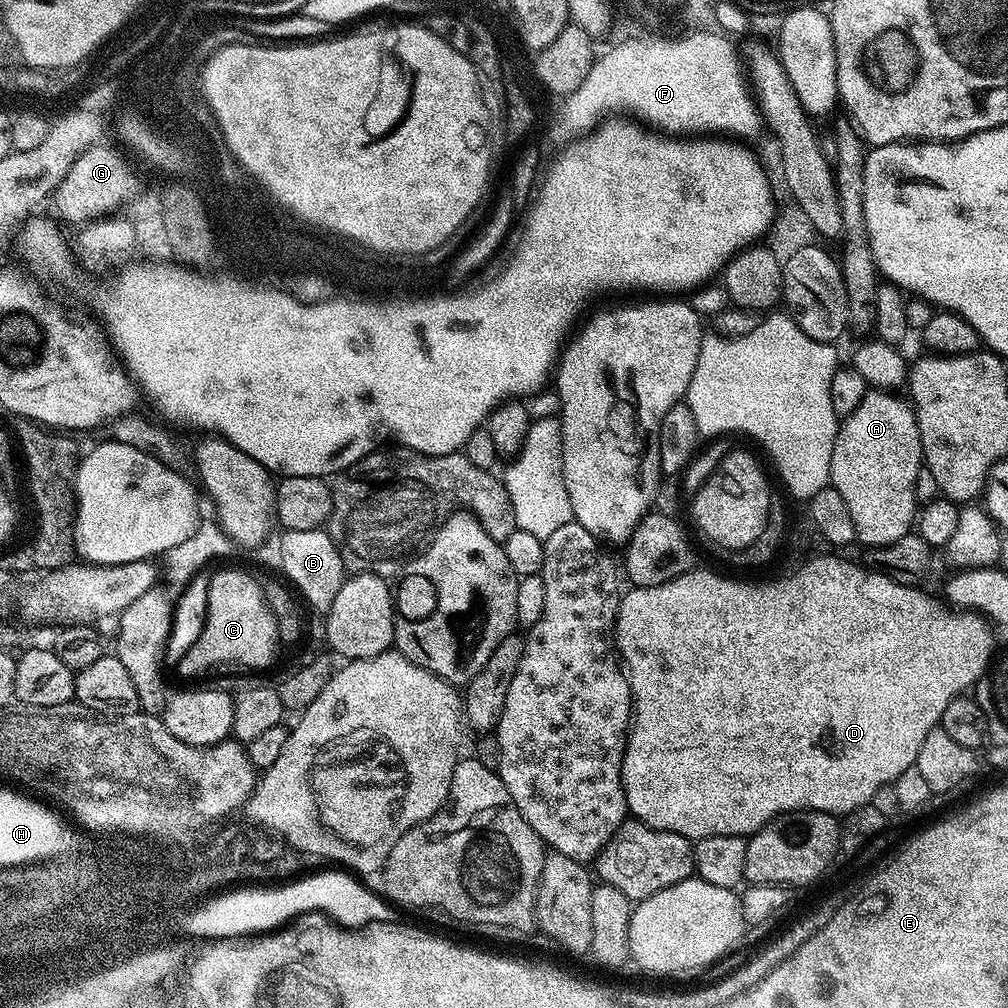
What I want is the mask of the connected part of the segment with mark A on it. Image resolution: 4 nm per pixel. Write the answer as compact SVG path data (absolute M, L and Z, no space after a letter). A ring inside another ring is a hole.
M869 390L862 398L862 402L849 416L843 417L838 428L838 435L834 442L834 454L830 458L830 484L842 494L842 502L846 502L846 510L850 512L850 522L854 524L856 540L865 544L865 549L884 548L890 542L898 542L898 538L909 535L913 531L914 521L917 519L918 503L916 504L916 479L922 472L922 453L920 451L920 431L916 421L915 411L910 407L907 399L898 400L897 395L886 390Z

